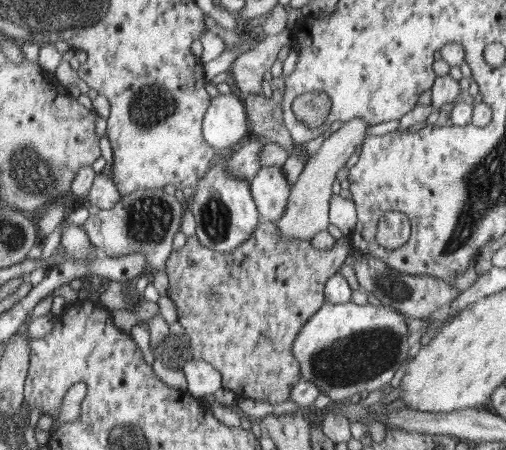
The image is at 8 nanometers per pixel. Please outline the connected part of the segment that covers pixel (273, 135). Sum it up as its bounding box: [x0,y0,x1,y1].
[245,77,305,158]

